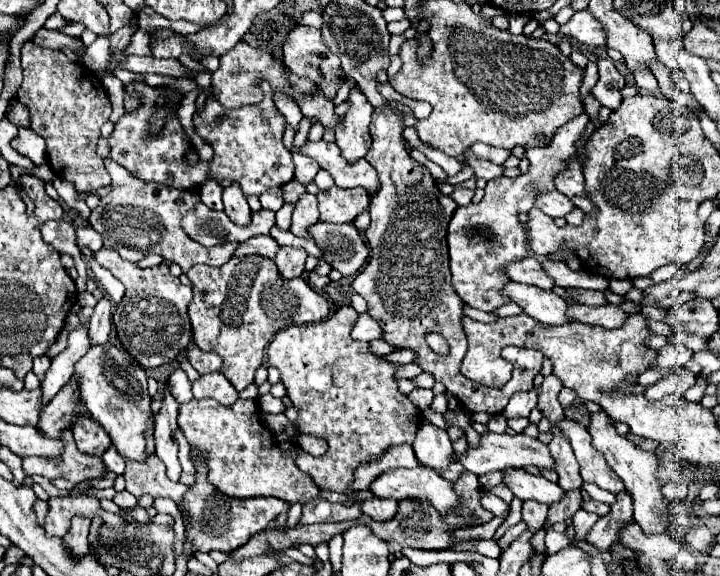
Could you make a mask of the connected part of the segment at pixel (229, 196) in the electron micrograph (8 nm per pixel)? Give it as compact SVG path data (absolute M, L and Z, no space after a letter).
M230 184L228 188L224 188L222 202L224 202L224 212L230 216L232 222L240 226L250 222L250 208L244 194L240 192L240 184Z

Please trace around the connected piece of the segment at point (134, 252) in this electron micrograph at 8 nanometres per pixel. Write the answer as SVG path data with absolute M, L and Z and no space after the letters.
M104 158L104 166L112 178L112 192L100 198L100 204L92 210L90 226L104 238L104 246L116 250L124 260L138 262L146 254L160 254L168 262L176 262L186 274L194 264L222 266L232 258L236 242L204 248L190 240L182 230L182 216L200 202L198 194L176 192L176 188L164 188L164 184L140 184L126 168L116 164L112 158Z

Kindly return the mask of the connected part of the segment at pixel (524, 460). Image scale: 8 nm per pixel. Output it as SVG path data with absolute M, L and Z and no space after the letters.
M486 432L486 434L480 436L480 444L478 446L470 446L468 444L464 454L456 454L454 452L452 454L452 462L460 462L468 472L474 472L478 476L482 476L486 472L502 470L502 468L526 468L526 466L554 470L554 460L550 456L548 446L542 444L538 438L530 438L530 436L524 436L524 434L508 436L508 434Z

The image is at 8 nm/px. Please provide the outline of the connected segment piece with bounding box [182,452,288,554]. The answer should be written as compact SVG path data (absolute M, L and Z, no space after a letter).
M200 452L200 464L194 462L194 466L196 466L196 482L184 494L184 508L182 508L182 516L188 516L188 520L184 520L186 538L192 544L194 552L220 550L224 554L230 554L242 544L246 544L256 532L266 530L272 518L288 510L288 504L284 500L276 500L276 498L232 500L230 496L216 492L216 488L208 484L208 464L204 464L204 452Z

